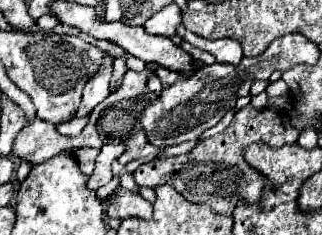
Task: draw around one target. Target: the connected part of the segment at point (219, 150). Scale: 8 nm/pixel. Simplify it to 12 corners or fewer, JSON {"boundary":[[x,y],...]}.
{"boundary":[[250,105],[192,151],[144,163],[140,187],[172,185],[230,217],[266,177],[246,147],[298,141],[286,111]]}

